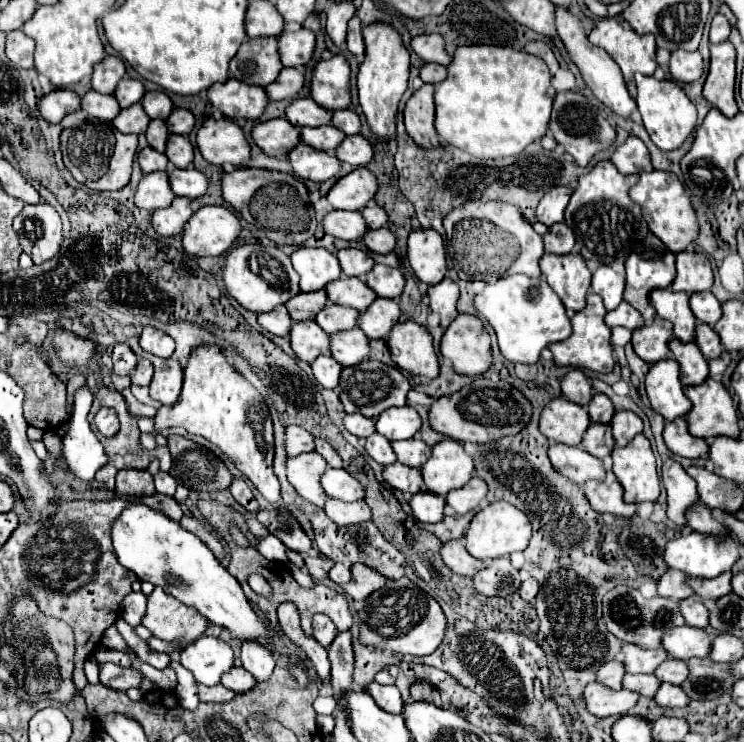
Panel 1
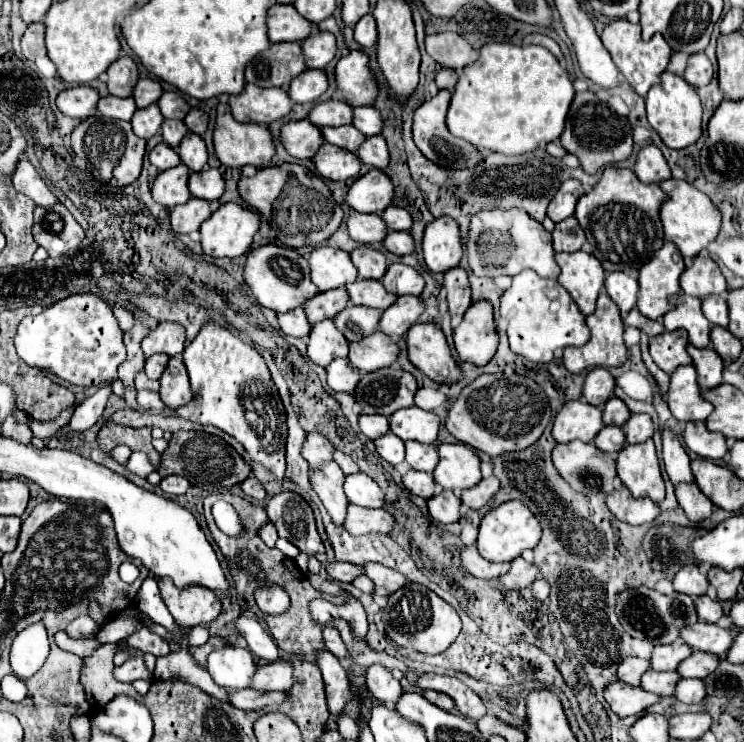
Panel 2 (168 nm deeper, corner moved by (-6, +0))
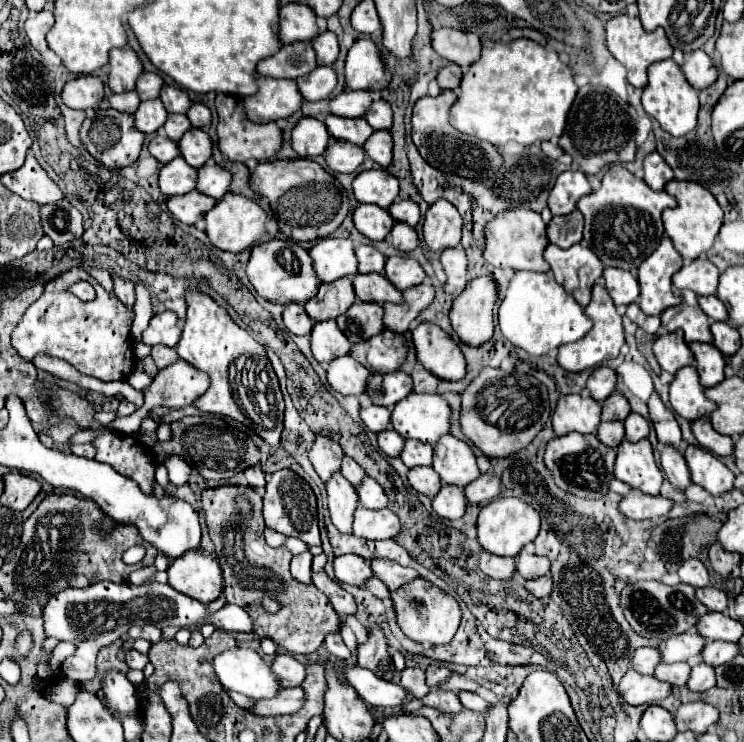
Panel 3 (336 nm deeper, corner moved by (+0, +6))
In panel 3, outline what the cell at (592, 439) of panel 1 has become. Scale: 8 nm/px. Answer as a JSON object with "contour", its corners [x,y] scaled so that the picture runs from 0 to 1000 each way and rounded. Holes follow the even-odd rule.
{"contour":[[[820,567],[820,570],[806,570],[801,584],[804,584],[804,592],[806,592],[812,600],[828,605],[828,602],[839,594],[839,570],[836,570],[836,567],[833,567],[833,570],[825,570],[825,567]]]}

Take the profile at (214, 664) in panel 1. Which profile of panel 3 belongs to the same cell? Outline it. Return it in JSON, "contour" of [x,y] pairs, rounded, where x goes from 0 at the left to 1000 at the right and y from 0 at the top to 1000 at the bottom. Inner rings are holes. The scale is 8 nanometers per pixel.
{"contour":[[[333,872],[296,880],[288,888],[288,904],[306,931],[317,931],[339,942],[366,942],[379,931],[376,915],[363,904],[363,896]]]}

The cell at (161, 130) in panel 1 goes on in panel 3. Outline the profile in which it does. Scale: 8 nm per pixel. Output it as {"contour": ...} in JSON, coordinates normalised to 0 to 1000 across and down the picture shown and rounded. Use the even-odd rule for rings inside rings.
{"contour":[[[226,155],[226,163],[223,163],[223,168],[220,168],[220,177],[223,177],[223,182],[231,187],[231,190],[242,190],[245,187],[245,182],[255,174],[258,168],[255,168],[255,163],[253,163],[253,158],[250,155]]]}

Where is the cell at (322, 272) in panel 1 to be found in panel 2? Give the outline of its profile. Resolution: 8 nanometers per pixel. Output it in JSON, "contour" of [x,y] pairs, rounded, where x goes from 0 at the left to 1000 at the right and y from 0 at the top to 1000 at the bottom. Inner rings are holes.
{"contour":[[[438,330],[422,333],[414,341],[414,357],[419,368],[419,381],[425,381],[427,392],[454,389],[478,379],[478,360],[473,357],[465,338]]]}

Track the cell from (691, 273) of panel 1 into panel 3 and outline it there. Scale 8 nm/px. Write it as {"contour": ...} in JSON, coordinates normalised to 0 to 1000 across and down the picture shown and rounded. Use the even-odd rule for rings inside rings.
{"contour":[[[933,349],[922,354],[906,373],[903,381],[911,389],[927,389],[935,398],[960,398],[965,387],[968,365],[952,349]]]}

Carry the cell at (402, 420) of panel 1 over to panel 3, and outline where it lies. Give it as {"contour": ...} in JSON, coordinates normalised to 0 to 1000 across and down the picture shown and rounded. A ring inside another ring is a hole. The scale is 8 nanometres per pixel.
{"contour":[[[551,530],[532,543],[527,554],[527,575],[546,592],[562,592],[586,600],[605,581],[605,546],[589,530]]]}

